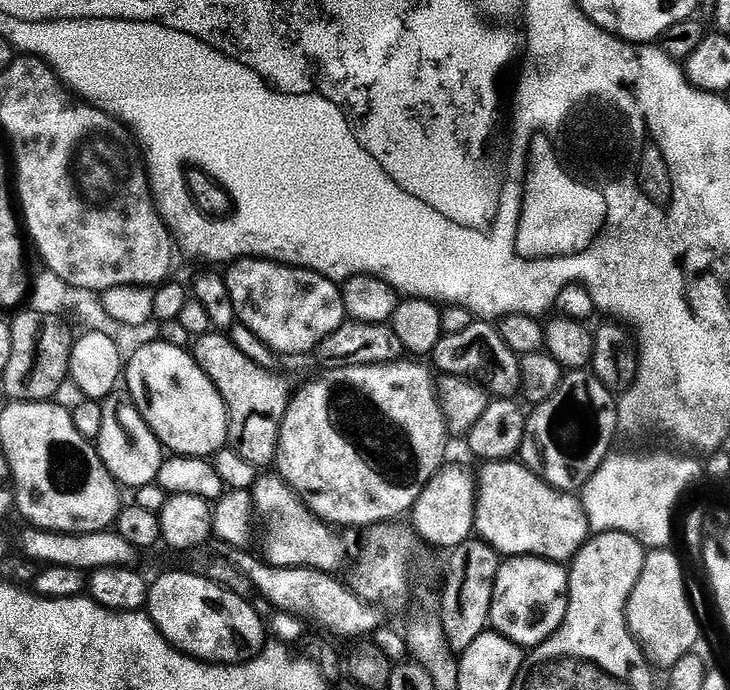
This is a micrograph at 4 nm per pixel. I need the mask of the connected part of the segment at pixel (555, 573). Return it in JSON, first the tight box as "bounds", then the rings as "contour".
{"bounds":[490,556,568,650],"contour":[[[513,556],[497,572],[490,606],[491,627],[519,648],[531,650],[562,626],[568,609],[568,568],[541,556]]]}

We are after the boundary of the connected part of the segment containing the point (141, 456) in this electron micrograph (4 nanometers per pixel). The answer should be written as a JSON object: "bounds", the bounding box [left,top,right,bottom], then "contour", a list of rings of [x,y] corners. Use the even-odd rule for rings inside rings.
{"bounds":[96,401,166,490],"contour":[[[132,401],[110,403],[103,403],[102,429],[96,441],[97,452],[108,473],[121,487],[129,490],[155,483],[158,470],[166,459],[163,445]]]}

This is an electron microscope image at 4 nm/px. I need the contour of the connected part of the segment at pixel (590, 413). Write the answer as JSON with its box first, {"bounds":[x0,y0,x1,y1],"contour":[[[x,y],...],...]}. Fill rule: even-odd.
{"bounds":[519,370,622,493],"contour":[[[591,370],[565,371],[558,390],[554,390],[546,402],[535,405],[528,416],[526,438],[519,455],[524,467],[537,474],[542,473],[543,480],[559,492],[579,493],[617,443],[616,427],[621,427],[622,416],[619,411],[616,413],[616,400],[614,393],[602,386],[600,379]]]}

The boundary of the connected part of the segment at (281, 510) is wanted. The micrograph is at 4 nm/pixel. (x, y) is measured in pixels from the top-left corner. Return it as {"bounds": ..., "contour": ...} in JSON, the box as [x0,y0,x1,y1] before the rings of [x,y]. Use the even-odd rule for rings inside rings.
{"bounds":[252,474,348,574],"contour":[[[279,474],[272,476],[261,475],[252,485],[252,510],[254,513],[254,538],[260,547],[259,559],[274,568],[316,568],[318,571],[331,574],[339,573],[348,552],[344,549],[344,540],[339,536],[337,529],[331,524],[325,524],[320,517],[304,505],[303,496],[298,495]]]}

